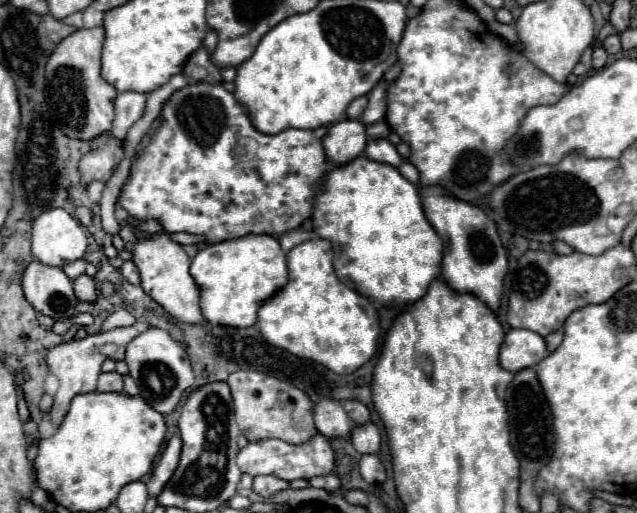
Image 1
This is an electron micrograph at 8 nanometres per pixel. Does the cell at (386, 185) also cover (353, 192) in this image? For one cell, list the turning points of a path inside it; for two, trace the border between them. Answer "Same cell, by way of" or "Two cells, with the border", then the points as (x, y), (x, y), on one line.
Same cell, by way of (380, 204)

